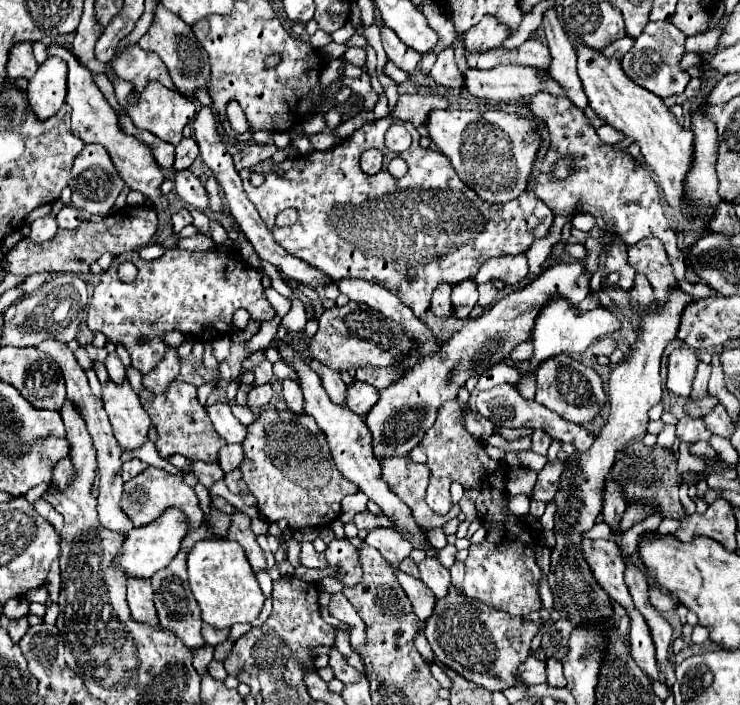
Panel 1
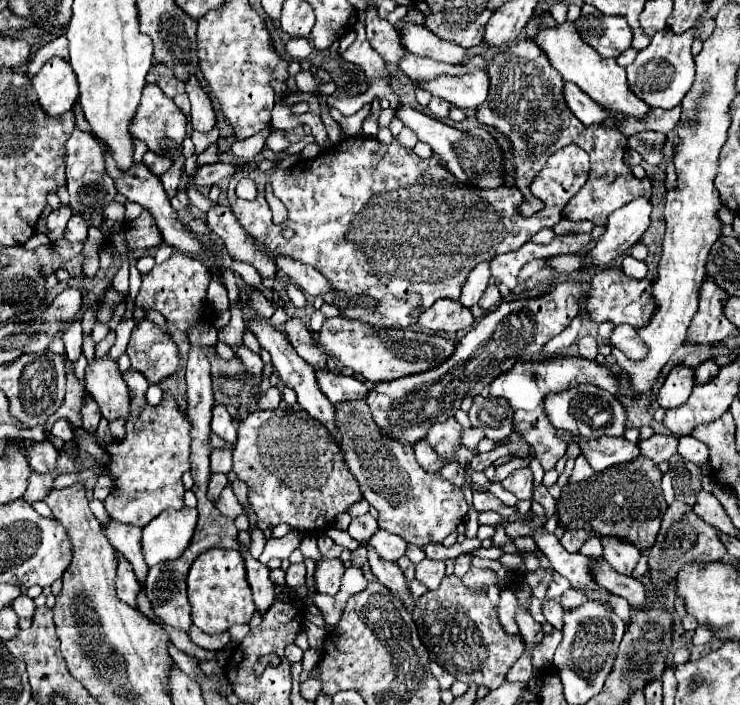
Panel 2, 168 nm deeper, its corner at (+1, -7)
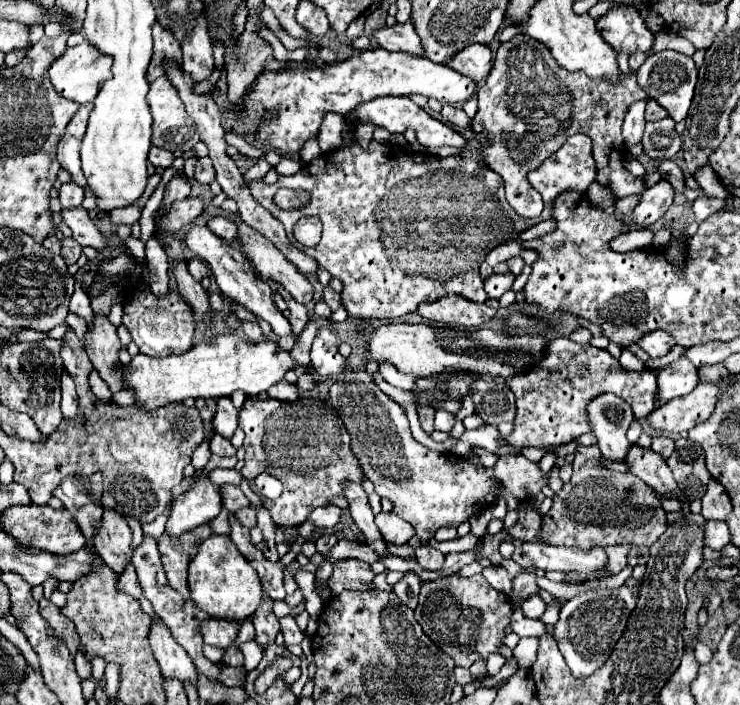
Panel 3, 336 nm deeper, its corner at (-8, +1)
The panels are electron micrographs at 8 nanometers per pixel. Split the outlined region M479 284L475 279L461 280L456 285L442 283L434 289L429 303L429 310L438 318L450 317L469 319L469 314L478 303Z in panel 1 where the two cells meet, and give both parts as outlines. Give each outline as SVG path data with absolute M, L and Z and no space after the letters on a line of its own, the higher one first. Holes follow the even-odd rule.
M472 278L461 280L458 284L453 285L451 299L455 318L469 319L470 311L473 310L474 306L478 303L478 286L479 284Z
M442 283L434 289L429 303L429 310L438 318L446 319L455 316L451 292L453 285Z

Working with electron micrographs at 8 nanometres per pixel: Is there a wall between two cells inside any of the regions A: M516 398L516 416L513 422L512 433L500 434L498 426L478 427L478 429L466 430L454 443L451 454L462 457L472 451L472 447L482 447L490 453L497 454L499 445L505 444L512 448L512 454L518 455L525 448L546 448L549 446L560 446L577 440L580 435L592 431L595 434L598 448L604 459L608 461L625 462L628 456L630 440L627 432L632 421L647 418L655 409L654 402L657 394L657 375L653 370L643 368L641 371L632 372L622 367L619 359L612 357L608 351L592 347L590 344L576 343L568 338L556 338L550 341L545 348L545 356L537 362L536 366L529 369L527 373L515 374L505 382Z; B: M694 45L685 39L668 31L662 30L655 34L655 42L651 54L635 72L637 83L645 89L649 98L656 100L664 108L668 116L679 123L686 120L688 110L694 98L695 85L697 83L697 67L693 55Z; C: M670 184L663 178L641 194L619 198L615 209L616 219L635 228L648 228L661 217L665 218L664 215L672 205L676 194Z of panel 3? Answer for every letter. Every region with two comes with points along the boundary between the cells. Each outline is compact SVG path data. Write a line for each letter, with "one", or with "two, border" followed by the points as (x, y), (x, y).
A: two, border (634, 419), (629, 405), (619, 395), (611, 392), (602, 393), (586, 407), (591, 430)
B: two, border (651, 53), (670, 49), (678, 50), (691, 57)
C: two, border (641, 194), (639, 201), (631, 210), (631, 224)

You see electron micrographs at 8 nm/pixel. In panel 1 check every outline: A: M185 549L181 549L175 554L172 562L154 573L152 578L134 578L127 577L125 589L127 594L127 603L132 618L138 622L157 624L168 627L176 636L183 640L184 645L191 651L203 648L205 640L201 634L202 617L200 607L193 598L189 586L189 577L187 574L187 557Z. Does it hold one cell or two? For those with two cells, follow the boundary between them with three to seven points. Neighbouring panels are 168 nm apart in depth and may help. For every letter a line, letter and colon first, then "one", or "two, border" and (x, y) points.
A: two, border (149, 579), (153, 593), (153, 606), (159, 622)

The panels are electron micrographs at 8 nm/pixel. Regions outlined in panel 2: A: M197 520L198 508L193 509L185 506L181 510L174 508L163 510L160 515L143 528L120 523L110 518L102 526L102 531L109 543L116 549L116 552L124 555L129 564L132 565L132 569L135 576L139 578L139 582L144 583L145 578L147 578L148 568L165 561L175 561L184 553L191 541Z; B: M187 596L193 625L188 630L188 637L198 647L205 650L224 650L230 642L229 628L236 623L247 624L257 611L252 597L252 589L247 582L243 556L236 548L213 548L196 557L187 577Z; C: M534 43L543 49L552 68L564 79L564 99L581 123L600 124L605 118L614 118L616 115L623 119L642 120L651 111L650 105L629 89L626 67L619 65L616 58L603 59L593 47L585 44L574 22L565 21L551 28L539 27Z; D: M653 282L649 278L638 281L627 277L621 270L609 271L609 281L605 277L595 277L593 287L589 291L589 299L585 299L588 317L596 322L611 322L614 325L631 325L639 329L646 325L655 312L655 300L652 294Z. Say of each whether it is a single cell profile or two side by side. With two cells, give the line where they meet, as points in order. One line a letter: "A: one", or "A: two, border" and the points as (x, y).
A: two, border (142, 528), (140, 549), (147, 568)
B: two, border (194, 624), (209, 634), (228, 632)
C: two, border (564, 81), (567, 80), (576, 84), (614, 116)
D: one

